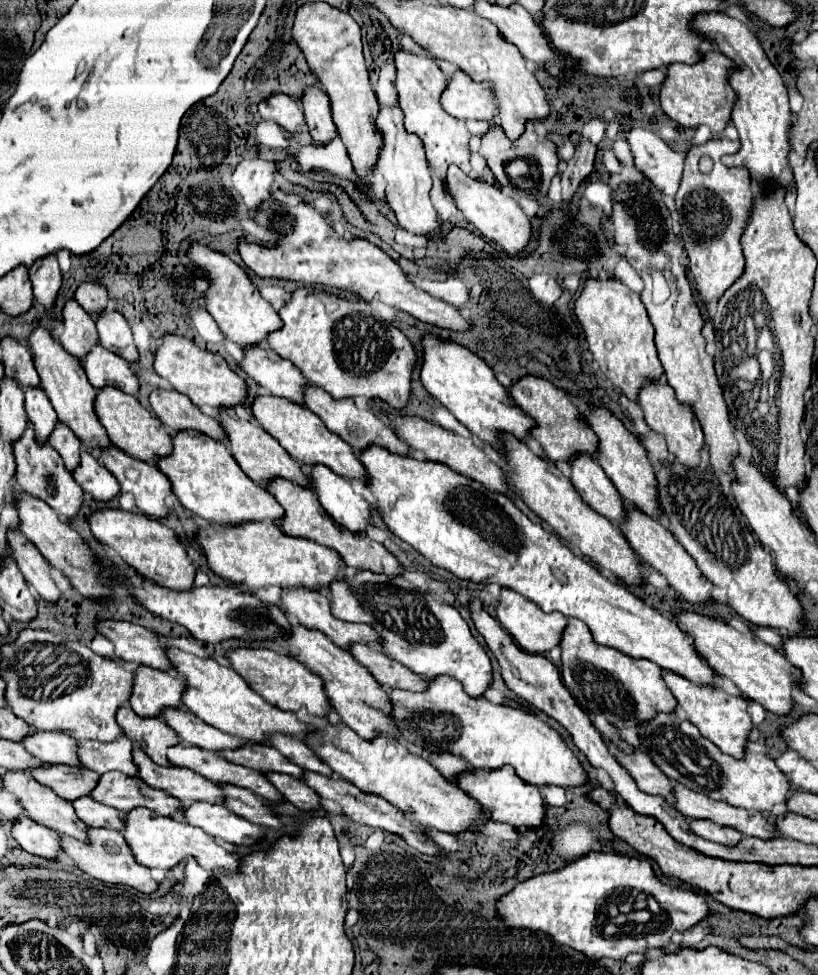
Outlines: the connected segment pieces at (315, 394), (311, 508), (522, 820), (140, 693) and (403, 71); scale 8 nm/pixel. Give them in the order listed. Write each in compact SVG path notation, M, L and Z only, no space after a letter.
M309 382L303 386L303 404L315 412L325 426L331 432L337 432L353 450L363 450L369 444L377 444L383 448L389 448L389 452L399 452L399 454L407 454L407 444L403 444L403 440L399 440L395 436L395 432L387 426L387 422L379 416L373 414L373 410L361 410L355 406L355 400L335 400L331 394L327 394L325 390L311 386Z
M283 478L267 480L265 488L283 506L285 516L283 516L283 520L279 520L279 526L289 536L301 536L301 538L325 544L327 548L335 548L335 552L339 552L339 556L343 556L343 562L349 564L351 568L369 568L373 572L385 572L389 576L401 574L401 566L399 566L397 558L393 554L389 554L383 544L371 540L365 532L351 532L351 530L343 528L341 524L335 524L335 520L331 520L331 516L327 516L323 506L319 504L319 500L311 488L299 486L295 482L283 480Z
M511 766L497 768L495 772L483 772L483 768L475 768L471 772L463 772L463 776L459 776L457 784L467 796L471 796L475 802L479 802L483 812L487 812L487 816L493 820L507 822L515 828L519 828L519 826L535 828L543 820L545 802L543 802L539 790L533 784L523 784L523 780L519 780L519 776L515 776L515 770Z
M137 666L129 704L139 716L159 716L165 706L183 706L181 692L183 678L151 666Z
M407 50L395 52L395 66L397 66L397 92L399 92L399 104L405 112L405 128L407 132L417 134L427 152L427 162L435 168L435 174L445 180L445 170L449 164L457 164L465 174L479 178L477 172L473 172L469 164L469 130L465 122L455 120L449 116L441 104L439 96L447 86L447 78L441 72L441 68L435 64L433 58L421 56L421 54L411 54Z

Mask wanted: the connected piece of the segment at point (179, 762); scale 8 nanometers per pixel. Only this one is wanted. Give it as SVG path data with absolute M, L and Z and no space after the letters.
M177 744L167 752L167 758L175 766L185 766L195 770L197 774L205 776L211 782L223 782L223 784L235 784L241 788L251 790L257 796L263 796L267 800L281 800L283 796L275 790L275 786L265 780L261 772L255 772L253 768L243 768L239 764L227 762L225 758L217 756L215 752L207 752L195 746L183 746Z

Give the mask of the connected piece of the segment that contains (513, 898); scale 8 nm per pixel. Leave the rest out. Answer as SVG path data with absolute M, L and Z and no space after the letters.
M591 852L557 872L539 874L515 884L511 892L499 898L497 908L503 924L547 932L559 944L571 946L591 958L625 958L629 952L645 954L653 948L661 948L671 940L673 932L683 932L695 926L709 912L705 898L691 888L673 888L657 880L649 860L605 852Z

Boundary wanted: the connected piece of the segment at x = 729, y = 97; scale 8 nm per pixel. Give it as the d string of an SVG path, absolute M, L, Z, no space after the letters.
M703 52L701 60L693 66L689 64L671 64L667 66L665 80L659 88L659 100L663 112L687 128L697 128L701 124L707 124L713 130L713 138L721 136L725 130L725 124L731 118L731 108L735 100L735 92L727 84L727 70L731 68L731 60L723 56L721 52Z

